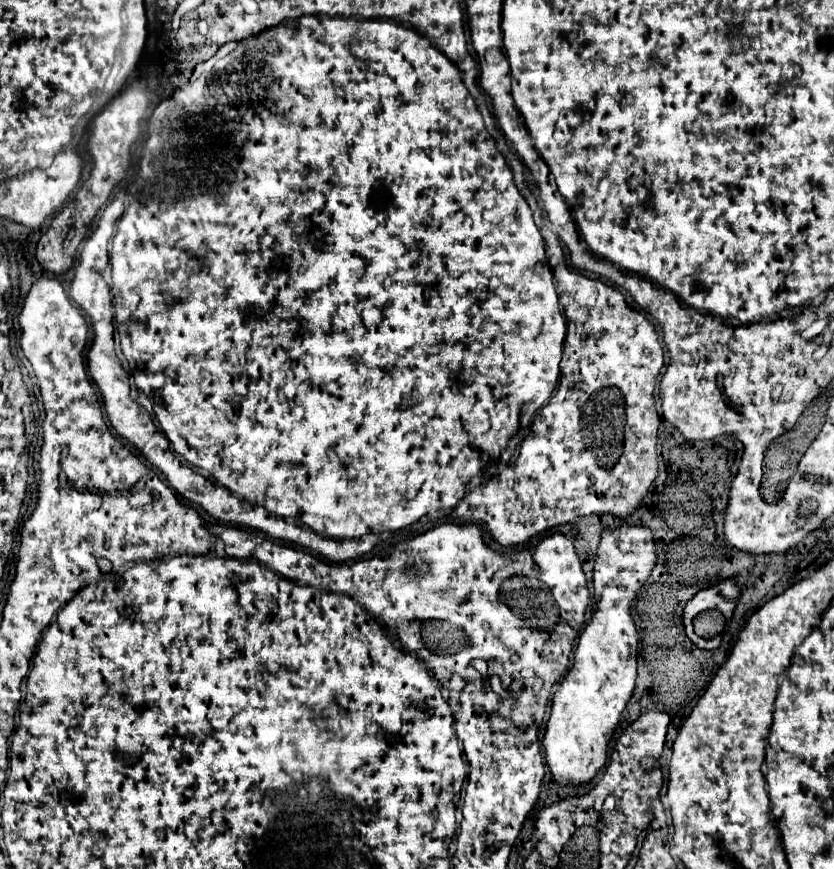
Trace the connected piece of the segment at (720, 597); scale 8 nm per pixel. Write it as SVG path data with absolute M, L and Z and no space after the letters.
M722 581L720 585L714 587L706 587L702 591L698 591L684 607L684 633L688 635L688 639L698 647L698 649L716 649L720 645L722 637L714 637L714 639L702 639L698 635L694 635L692 631L692 619L708 609L718 609L726 619L732 617L732 611L736 607L736 601L740 597L738 587L732 581Z

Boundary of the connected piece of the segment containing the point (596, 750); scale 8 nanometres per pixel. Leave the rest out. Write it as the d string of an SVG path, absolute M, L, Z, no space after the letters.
M644 527L606 529L600 537L594 565L592 616L580 633L572 669L558 687L544 733L544 753L552 779L558 785L590 781L606 763L608 741L634 691L638 635L630 617L630 603L648 579L656 561L652 533Z

